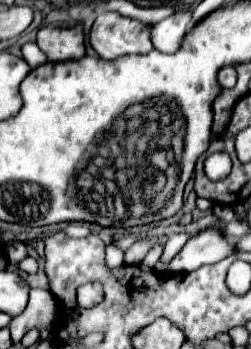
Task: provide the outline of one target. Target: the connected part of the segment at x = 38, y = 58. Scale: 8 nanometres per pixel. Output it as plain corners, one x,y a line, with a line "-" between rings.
25,43
25,45
21,47
21,55
23,55
25,63
27,63
31,69
47,63
45,53
41,53
41,49
39,49
35,43

